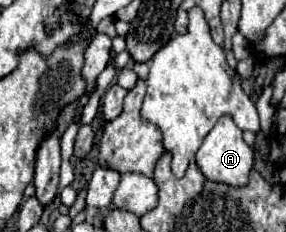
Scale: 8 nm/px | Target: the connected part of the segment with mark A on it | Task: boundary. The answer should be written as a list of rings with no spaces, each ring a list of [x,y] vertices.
[[[222,116],[216,126],[206,134],[200,150],[196,152],[196,164],[206,180],[220,182],[228,186],[246,186],[248,174],[254,166],[254,152],[252,148],[242,140],[242,130],[232,122],[230,116]]]

